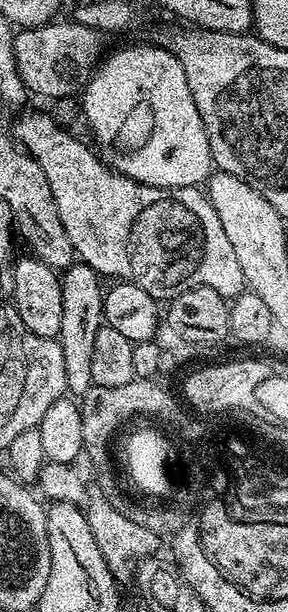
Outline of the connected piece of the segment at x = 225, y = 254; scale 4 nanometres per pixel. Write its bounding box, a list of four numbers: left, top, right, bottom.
[16,114,246,300]

